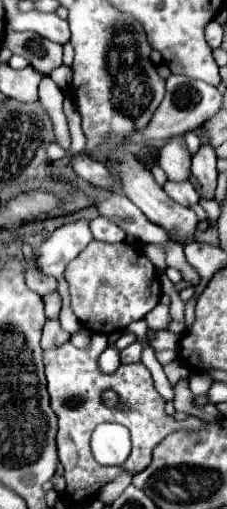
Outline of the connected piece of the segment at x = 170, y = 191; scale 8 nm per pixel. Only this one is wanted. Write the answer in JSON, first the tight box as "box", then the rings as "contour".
{"box":[163,181,199,207],"contour":[[[167,181],[163,189],[179,205],[191,207],[191,205],[199,203],[199,195],[195,193],[195,189],[193,189],[191,183],[171,183],[171,181]]]}

